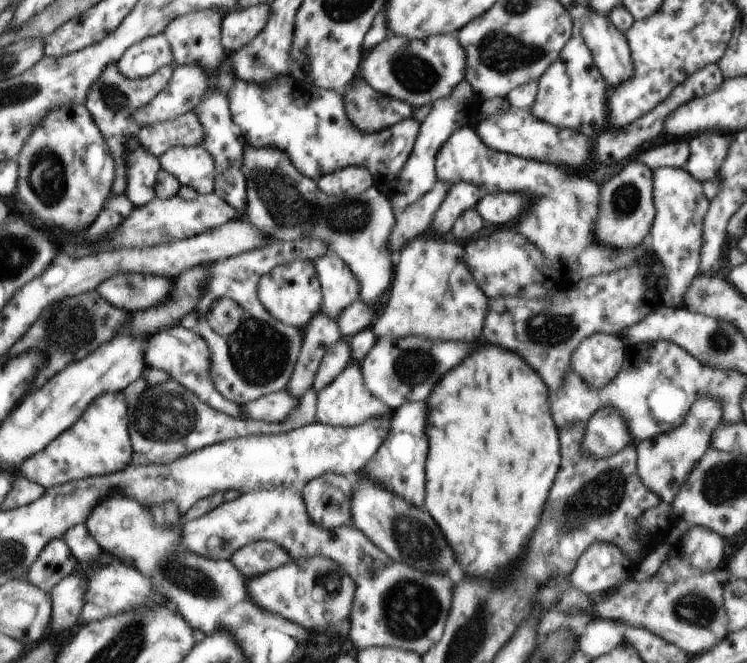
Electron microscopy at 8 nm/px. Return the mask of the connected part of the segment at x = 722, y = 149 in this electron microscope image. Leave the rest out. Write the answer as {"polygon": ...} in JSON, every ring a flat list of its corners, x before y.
{"polygon":[[702,132,690,140,690,156,684,168,701,183,718,176,731,140,718,132]]}

